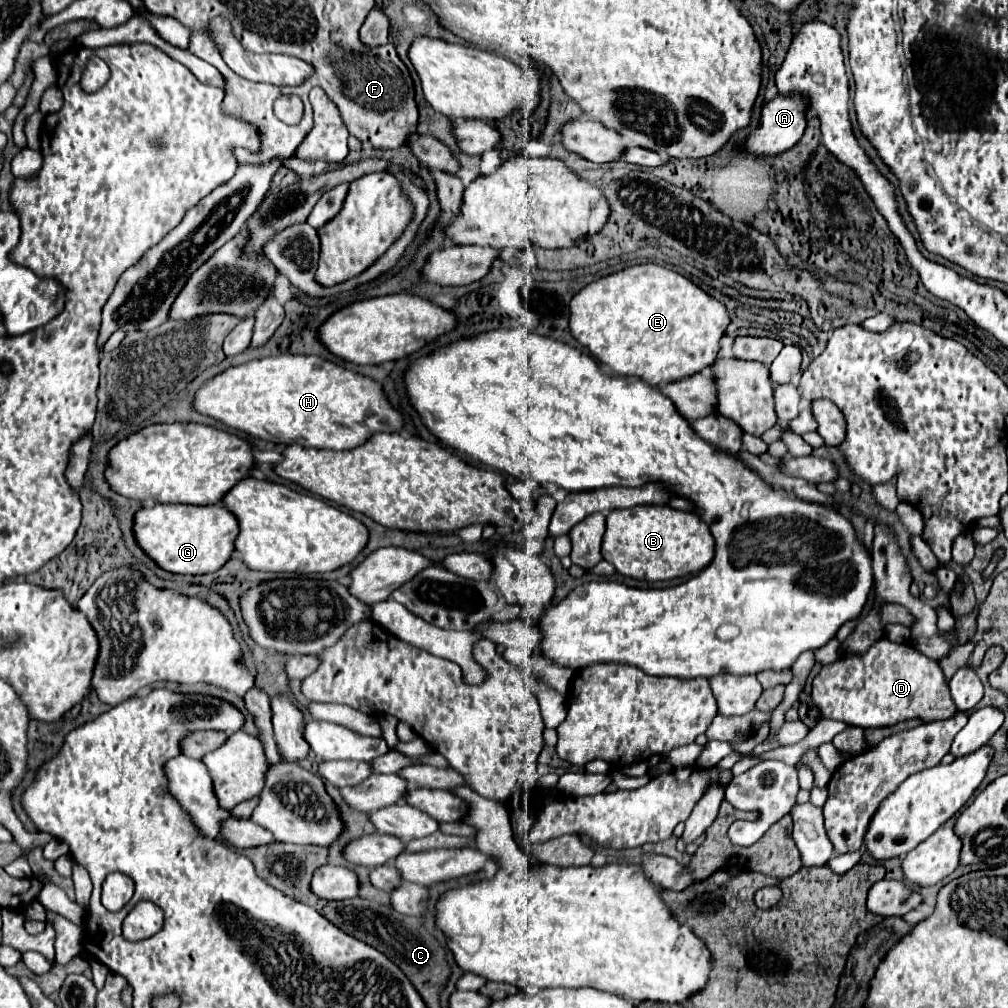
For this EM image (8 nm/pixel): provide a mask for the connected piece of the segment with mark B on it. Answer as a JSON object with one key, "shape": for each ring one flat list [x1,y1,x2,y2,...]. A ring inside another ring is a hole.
{"shape":[[635,506,629,510,613,510,607,516,607,530,603,536,603,558,627,578,641,580,643,576,647,582,657,582,697,574,713,560,713,554,715,540,709,532,709,526,695,512,681,512,669,506]]}

